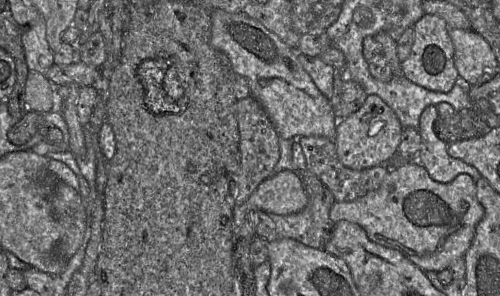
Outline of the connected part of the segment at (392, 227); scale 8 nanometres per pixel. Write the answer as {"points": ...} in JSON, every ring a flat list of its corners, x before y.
{"points":[[417,161,404,162,390,169,378,189,350,202,335,202,329,213,334,224,345,220,359,225,371,241,400,251,425,272,440,272,448,269,454,260,463,258,483,216,484,208,477,199,476,182,471,176,459,174,450,183,439,183,432,180]]}

